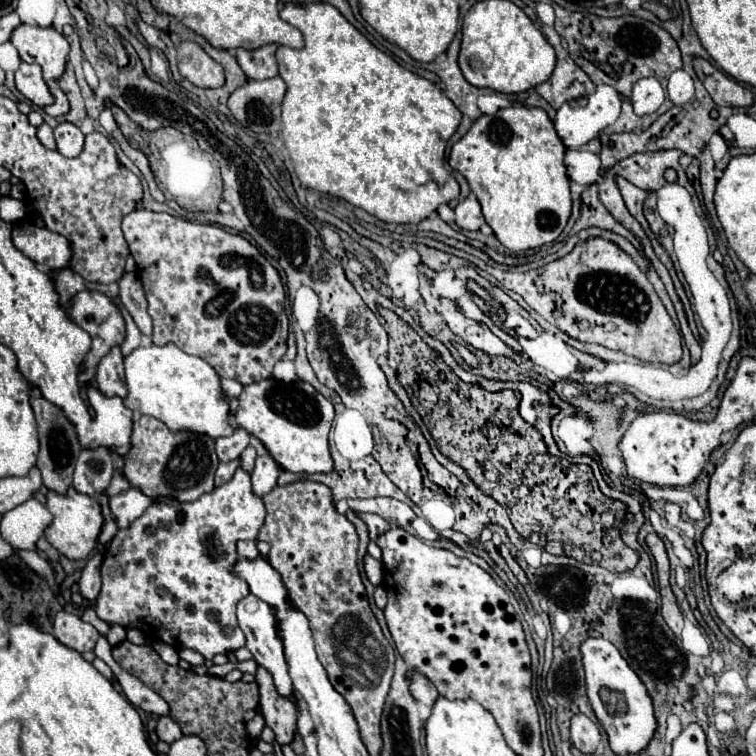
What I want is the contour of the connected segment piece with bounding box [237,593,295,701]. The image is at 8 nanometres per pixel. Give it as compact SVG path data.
M249 593L247 597L243 597L237 603L237 619L239 619L239 627L243 629L243 633L247 637L245 647L251 651L253 659L273 675L277 691L283 697L289 697L291 701L295 701L293 695L291 695L291 679L289 679L289 673L287 673L287 661L283 657L283 643L277 637L277 629L275 629L275 613L273 613L273 609L267 603L263 603L259 597Z

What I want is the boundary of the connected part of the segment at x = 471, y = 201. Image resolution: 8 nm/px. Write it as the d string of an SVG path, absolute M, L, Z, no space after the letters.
M469 195L465 201L461 201L455 207L455 223L457 223L457 227L467 229L467 231L477 231L485 223L481 205L475 195Z

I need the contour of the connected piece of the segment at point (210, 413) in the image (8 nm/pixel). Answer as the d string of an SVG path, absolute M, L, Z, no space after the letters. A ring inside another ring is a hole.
M165 343L165 345L149 345L149 347L137 347L131 355L125 357L125 381L127 381L127 397L123 403L143 415L151 415L159 421L163 421L171 431L197 431L197 433L207 433L213 439L227 437L233 433L231 427L231 413L229 413L229 401L225 399L221 387L219 387L219 375L215 369L205 363L201 357L187 355L181 351L175 343Z

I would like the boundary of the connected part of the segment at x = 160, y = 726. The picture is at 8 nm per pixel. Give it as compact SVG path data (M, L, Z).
M161 717L161 719L159 719L159 723L157 723L157 735L159 735L161 741L165 741L165 743L169 743L169 745L171 745L173 741L177 741L177 739L183 737L179 725L177 725L173 719L169 719L169 717Z

